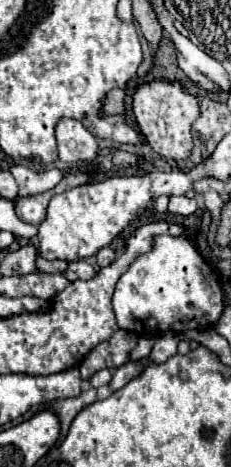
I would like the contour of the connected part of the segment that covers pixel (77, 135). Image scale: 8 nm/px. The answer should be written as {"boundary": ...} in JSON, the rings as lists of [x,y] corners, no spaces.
{"boundary":[[[59,119],[55,127],[59,159],[67,163],[93,159],[99,153],[97,139],[77,119]]]}

